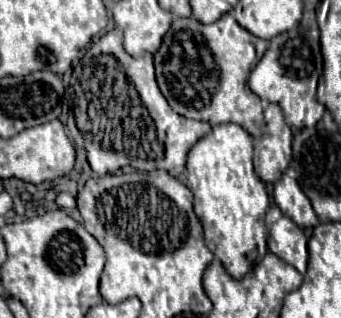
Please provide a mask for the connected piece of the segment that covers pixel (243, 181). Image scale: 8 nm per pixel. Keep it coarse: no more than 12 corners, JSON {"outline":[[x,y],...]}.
{"outline":[[219,124],[189,150],[205,246],[239,280],[267,253],[253,140]]}

